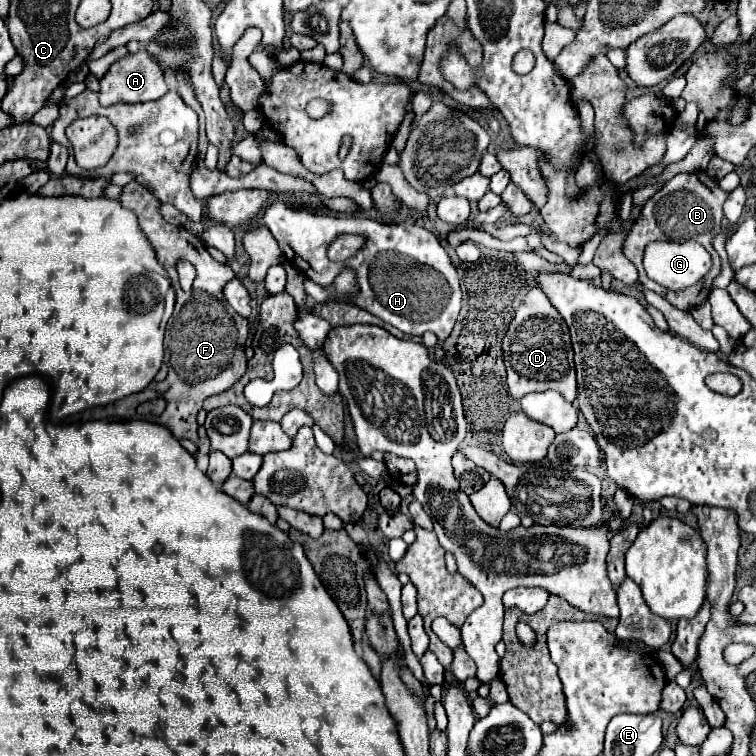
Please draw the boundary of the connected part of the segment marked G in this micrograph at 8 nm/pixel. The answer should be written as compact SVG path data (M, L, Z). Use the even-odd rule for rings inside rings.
M652 241L644 251L648 277L670 291L698 283L706 275L706 263L710 263L710 255L706 255L706 249L696 241Z

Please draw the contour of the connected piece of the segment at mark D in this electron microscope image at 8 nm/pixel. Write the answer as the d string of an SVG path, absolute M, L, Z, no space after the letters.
M540 289L528 291L522 305L516 309L502 339L502 359L508 375L508 391L514 399L522 399L534 391L554 389L566 401L574 401L576 375L568 327Z

